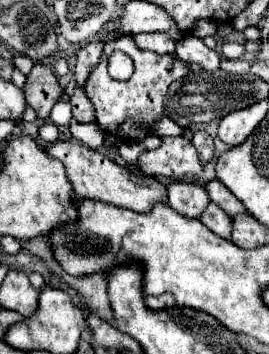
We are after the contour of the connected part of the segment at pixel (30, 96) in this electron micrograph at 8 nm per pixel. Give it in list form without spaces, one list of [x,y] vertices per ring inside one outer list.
[[[36,63],[34,73],[28,75],[24,87],[26,103],[34,107],[38,117],[48,119],[52,105],[60,99],[60,93],[64,93],[64,89],[60,87],[58,77],[50,71],[50,67],[46,63]]]

